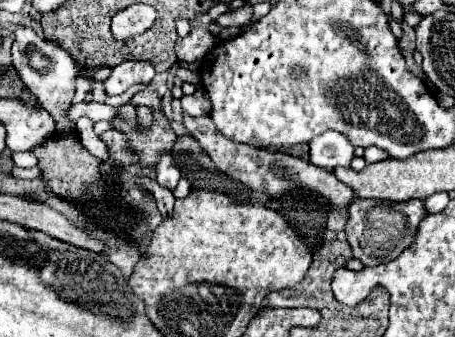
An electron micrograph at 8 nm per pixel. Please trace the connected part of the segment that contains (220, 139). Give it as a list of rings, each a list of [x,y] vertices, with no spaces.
[[[185,116],[183,124],[189,130],[189,134],[201,144],[205,154],[213,160],[215,168],[221,170],[231,180],[241,182],[249,190],[263,192],[271,198],[279,198],[281,194],[293,192],[293,190],[305,190],[305,192],[313,192],[313,194],[323,196],[329,202],[329,206],[335,208],[335,210],[343,210],[355,200],[353,190],[349,186],[345,186],[343,182],[339,182],[331,170],[317,168],[311,162],[305,162],[301,158],[295,158],[295,156],[289,156],[289,154],[283,154],[283,152],[263,150],[263,148],[249,146],[249,144],[237,144],[237,142],[225,138],[213,126],[213,120],[209,116],[199,116],[199,118]]]

